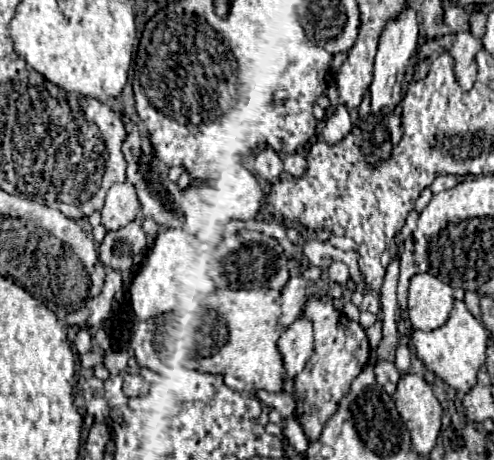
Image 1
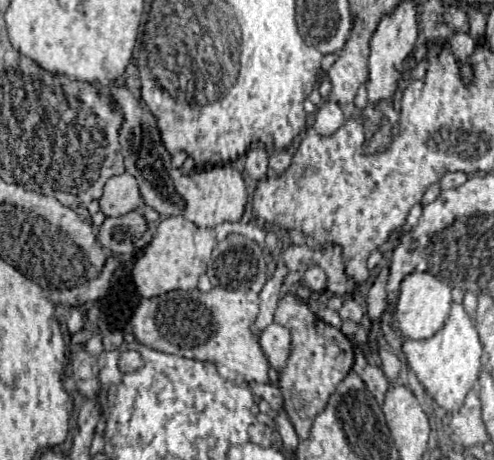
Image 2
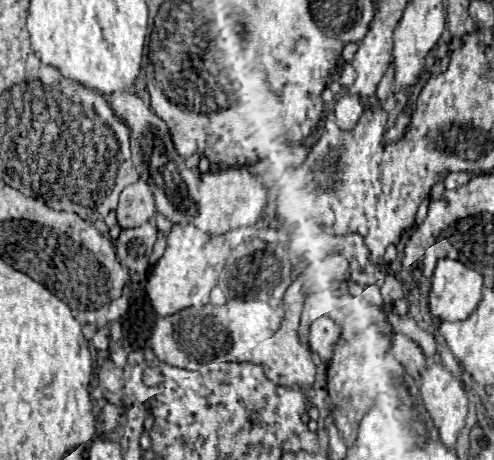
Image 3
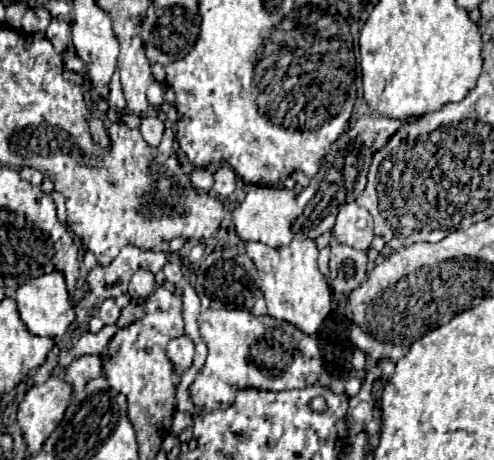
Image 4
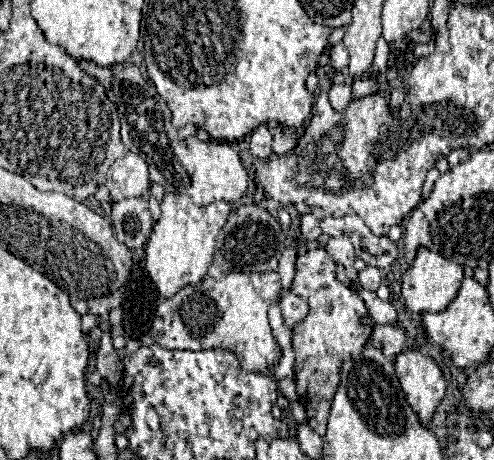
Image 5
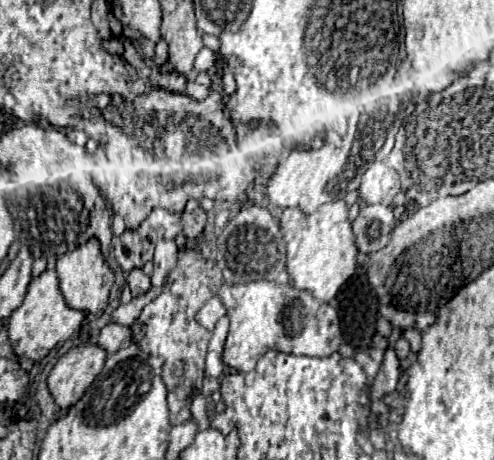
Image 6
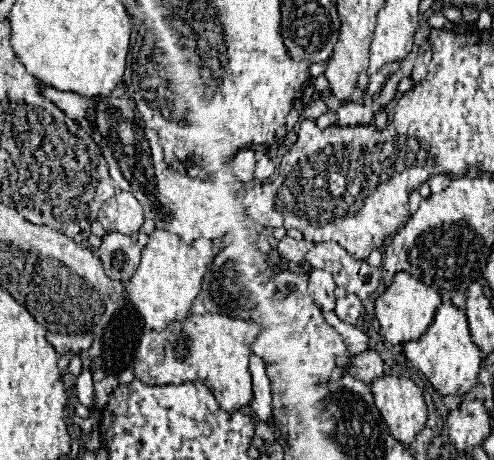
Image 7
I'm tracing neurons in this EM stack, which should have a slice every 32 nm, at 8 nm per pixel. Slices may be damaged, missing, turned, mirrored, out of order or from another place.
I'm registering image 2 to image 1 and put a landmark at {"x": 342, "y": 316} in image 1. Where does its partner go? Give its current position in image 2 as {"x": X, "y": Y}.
{"x": 319, "y": 322}

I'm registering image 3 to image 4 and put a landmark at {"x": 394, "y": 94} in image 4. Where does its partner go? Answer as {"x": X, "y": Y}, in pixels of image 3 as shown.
{"x": 109, "y": 65}

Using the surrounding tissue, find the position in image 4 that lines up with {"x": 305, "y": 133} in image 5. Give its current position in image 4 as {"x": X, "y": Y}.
{"x": 183, "y": 165}

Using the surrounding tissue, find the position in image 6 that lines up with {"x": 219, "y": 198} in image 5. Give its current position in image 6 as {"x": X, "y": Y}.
{"x": 290, "y": 206}

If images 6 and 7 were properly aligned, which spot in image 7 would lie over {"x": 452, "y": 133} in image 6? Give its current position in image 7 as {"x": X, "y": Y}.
{"x": 48, "y": 158}

